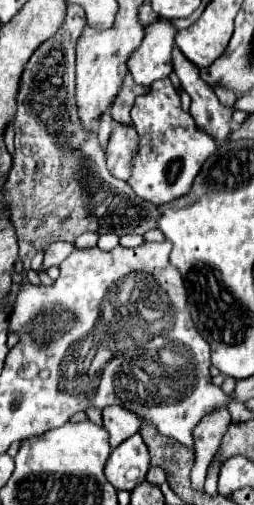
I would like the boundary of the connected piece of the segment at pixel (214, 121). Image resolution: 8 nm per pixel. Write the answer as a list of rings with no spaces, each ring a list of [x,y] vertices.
[[[173,47],[173,69],[181,81],[181,89],[191,95],[191,109],[195,123],[199,129],[211,133],[217,143],[225,141],[231,133],[231,109],[223,107],[213,93],[213,89],[199,77],[199,67],[187,57],[183,57],[181,49]]]

